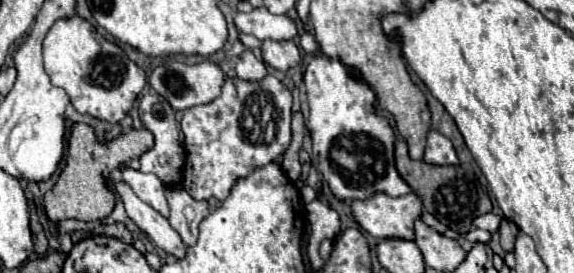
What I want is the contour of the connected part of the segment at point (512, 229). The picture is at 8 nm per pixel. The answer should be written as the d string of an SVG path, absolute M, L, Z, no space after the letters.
M503 220L501 222L499 236L501 236L501 248L505 252L513 252L513 244L517 240L517 234L519 234L519 228L513 222L509 222L509 220Z

